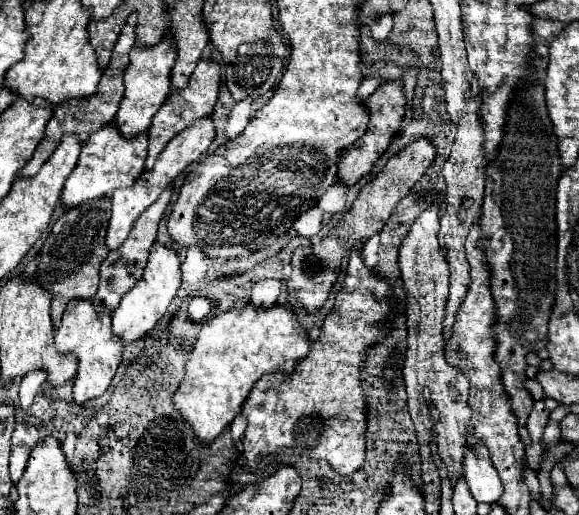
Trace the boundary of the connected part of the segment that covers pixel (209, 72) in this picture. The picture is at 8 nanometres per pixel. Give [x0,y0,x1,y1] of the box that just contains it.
[146,59,220,169]

